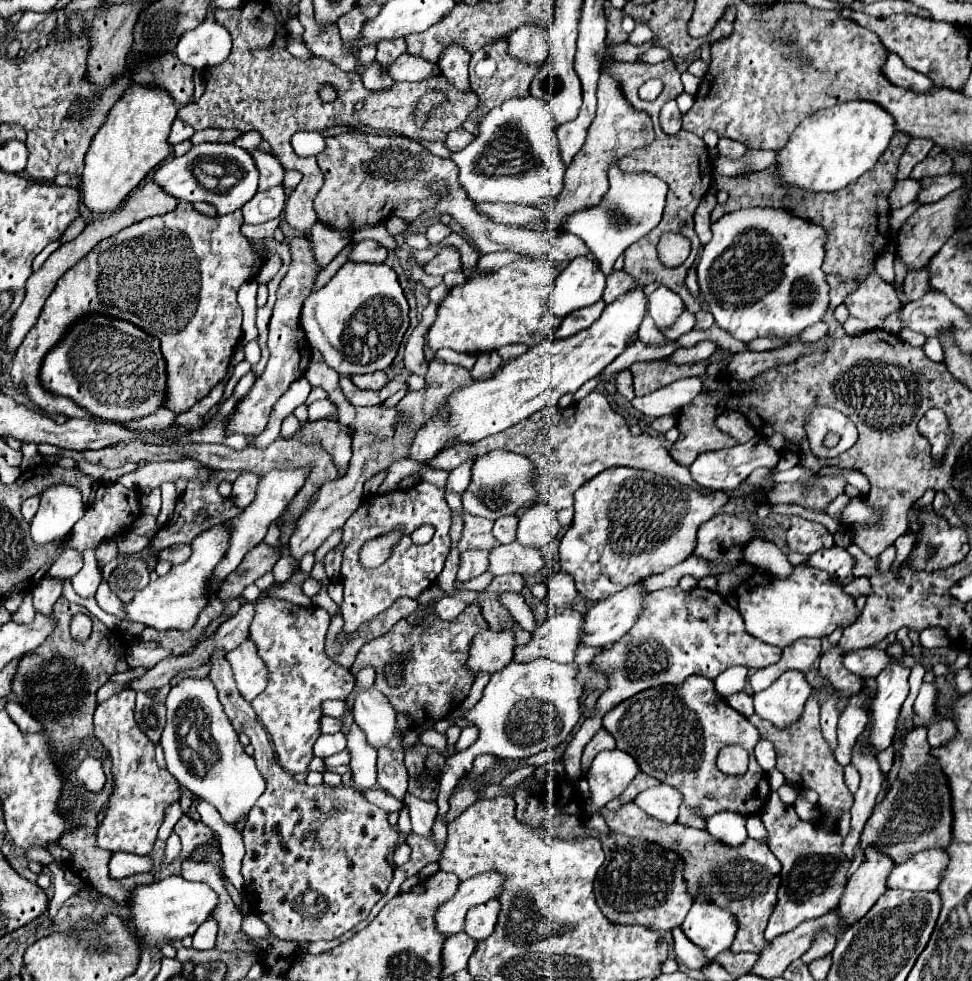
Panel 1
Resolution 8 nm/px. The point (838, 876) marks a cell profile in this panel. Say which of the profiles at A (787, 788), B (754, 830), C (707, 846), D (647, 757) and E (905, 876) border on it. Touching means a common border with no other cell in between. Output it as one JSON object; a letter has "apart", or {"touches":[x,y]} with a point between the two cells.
{"A":{"touches":[781,800]},"B":{"touches":[764,829]},"C":{"touches":[777,891]},"D":{"touches":[765,801]},"E":"apart"}

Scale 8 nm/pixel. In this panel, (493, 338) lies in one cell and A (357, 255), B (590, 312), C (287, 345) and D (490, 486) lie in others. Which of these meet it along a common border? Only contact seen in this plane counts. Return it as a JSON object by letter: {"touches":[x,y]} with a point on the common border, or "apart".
{"A":"apart","B":{"touches":[556,328]},"C":"apart","D":"apart"}

